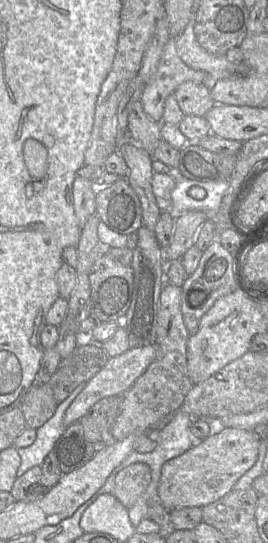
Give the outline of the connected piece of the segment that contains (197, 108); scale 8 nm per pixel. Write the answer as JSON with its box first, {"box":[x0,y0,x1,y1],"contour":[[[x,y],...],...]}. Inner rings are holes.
{"box":[174,81,216,117],"contour":[[[187,81],[174,92],[180,109],[186,115],[205,117],[216,105],[211,90],[202,83]]]}

